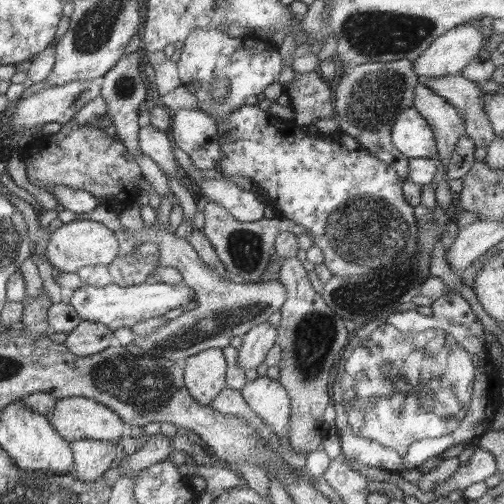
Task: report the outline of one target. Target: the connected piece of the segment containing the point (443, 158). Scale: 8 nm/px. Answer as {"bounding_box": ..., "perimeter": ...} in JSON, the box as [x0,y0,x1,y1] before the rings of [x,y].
{"bounding_box":[413,78,465,174],"perimeter":[[[422,78],[418,80],[414,91],[413,107],[417,108],[418,112],[433,127],[438,151],[436,161],[445,166],[446,174],[454,147],[465,134],[465,119],[455,106],[426,87]]]}

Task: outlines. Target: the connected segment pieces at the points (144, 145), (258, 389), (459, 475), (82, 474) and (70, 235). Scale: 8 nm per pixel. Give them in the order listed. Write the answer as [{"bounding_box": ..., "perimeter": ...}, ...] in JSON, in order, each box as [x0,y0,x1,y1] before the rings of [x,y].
[{"bounding_box":[139,125,180,179],"perimeter":[[[152,125],[141,127],[139,145],[143,154],[149,156],[167,177],[179,179],[180,174],[176,169],[178,163],[172,153],[174,143],[168,132],[158,130]]]},{"bounding_box":[240,377,291,432],"perimeter":[[[258,377],[248,381],[240,390],[249,408],[274,432],[284,432],[291,414],[291,398],[276,379]]]},{"bounding_box":[435,447,497,496],"perimeter":[[[477,447],[466,464],[461,464],[444,482],[435,484],[436,495],[447,496],[454,490],[464,490],[476,482],[484,482],[486,478],[496,472],[497,464],[494,456],[487,450]]]},{"bounding_box":[71,440,116,481],"perimeter":[[[74,440],[71,444],[73,460],[76,462],[72,475],[81,481],[98,480],[116,457],[116,443],[112,441]]]},{"bounding_box":[45,220,121,273],"perimeter":[[[73,220],[63,224],[50,233],[45,248],[45,258],[53,268],[62,273],[78,273],[81,268],[109,265],[117,258],[121,250],[116,232],[97,220]]]}]

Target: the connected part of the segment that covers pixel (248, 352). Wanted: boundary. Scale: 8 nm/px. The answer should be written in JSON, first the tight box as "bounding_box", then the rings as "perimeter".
{"bounding_box":[238,322,278,371],"perimeter":[[[264,322],[255,325],[248,333],[244,333],[241,340],[242,346],[238,350],[238,367],[242,367],[244,371],[256,369],[265,363],[269,351],[277,344],[278,328]]]}

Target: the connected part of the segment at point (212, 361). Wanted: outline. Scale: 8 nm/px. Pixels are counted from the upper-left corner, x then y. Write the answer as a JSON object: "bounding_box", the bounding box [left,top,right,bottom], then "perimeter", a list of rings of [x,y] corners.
{"bounding_box":[184,348,226,406],"perimeter":[[[212,348],[187,357],[184,362],[184,379],[194,400],[206,406],[226,388],[226,358],[220,348]]]}

